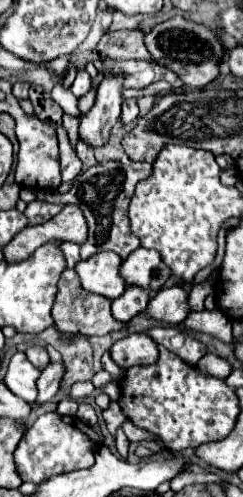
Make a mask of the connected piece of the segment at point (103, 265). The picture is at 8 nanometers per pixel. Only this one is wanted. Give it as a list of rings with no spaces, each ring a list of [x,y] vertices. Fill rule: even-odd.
[[[100,252],[100,254],[90,256],[88,260],[80,260],[74,266],[74,270],[76,270],[84,290],[114,300],[126,288],[124,278],[118,274],[120,262],[122,262],[122,258],[118,254]]]

